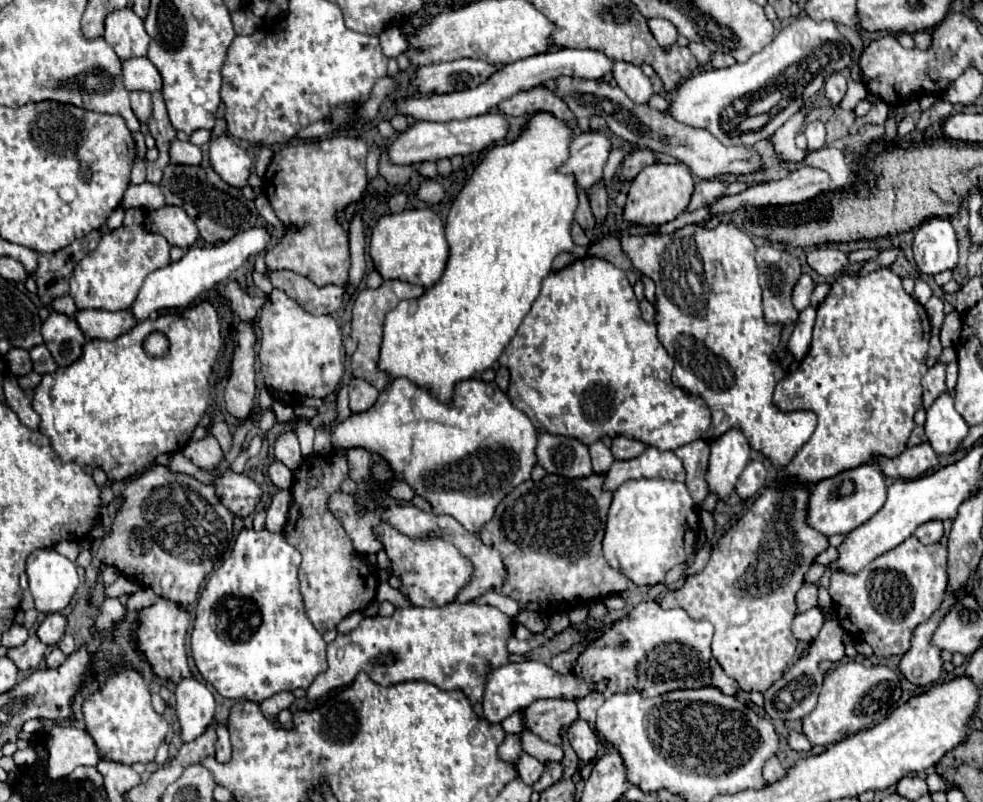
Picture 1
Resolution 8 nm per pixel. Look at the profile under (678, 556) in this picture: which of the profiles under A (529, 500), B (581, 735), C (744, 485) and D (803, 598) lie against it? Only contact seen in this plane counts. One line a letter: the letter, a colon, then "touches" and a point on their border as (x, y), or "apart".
A: touches (602, 547)
B: apart
C: apart
D: apart

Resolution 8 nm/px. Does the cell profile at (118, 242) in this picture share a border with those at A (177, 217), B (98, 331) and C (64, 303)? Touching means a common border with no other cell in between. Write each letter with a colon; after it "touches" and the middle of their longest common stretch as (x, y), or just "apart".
A: touches (155, 232)
B: touches (103, 310)
C: touches (74, 301)

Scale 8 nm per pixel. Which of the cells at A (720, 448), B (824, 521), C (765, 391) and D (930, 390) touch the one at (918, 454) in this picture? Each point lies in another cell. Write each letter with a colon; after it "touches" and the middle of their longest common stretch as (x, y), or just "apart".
A: apart
B: touches (881, 470)
C: apart
D: apart

